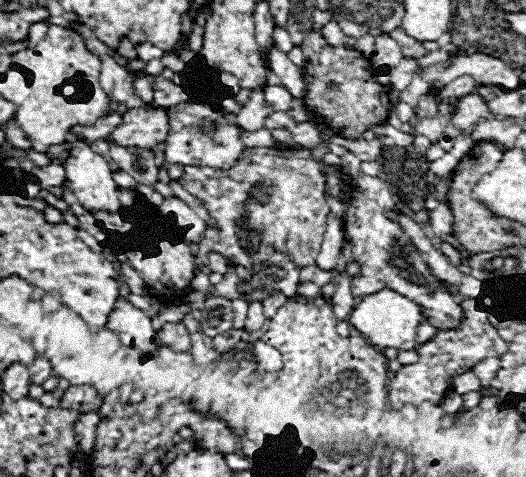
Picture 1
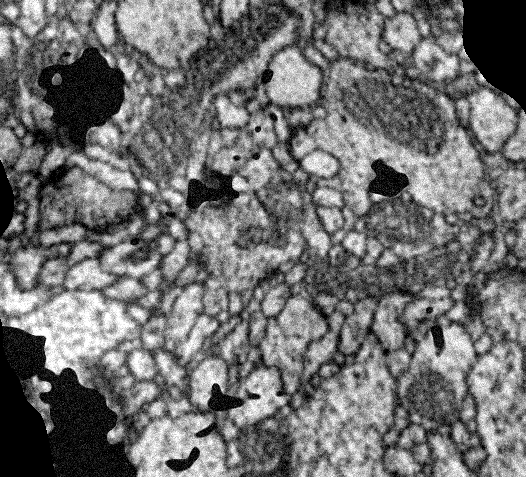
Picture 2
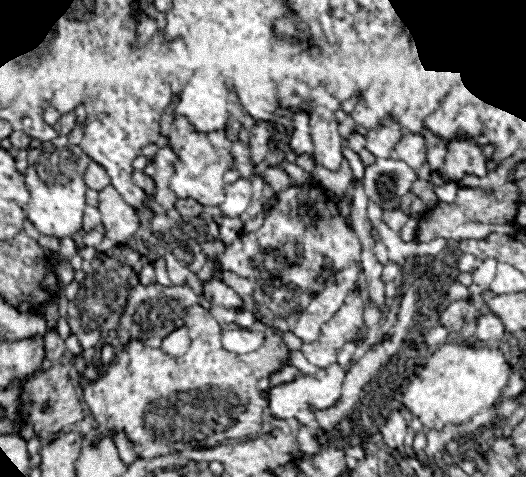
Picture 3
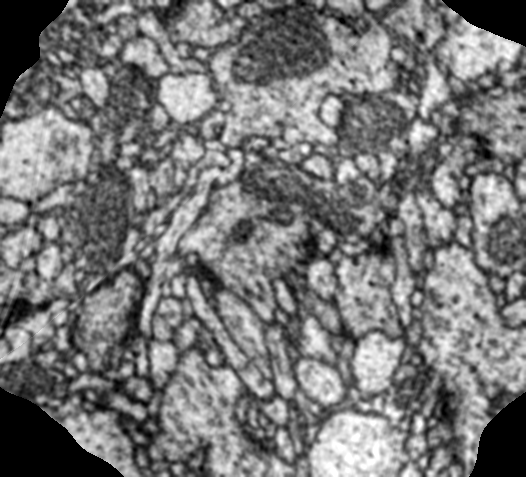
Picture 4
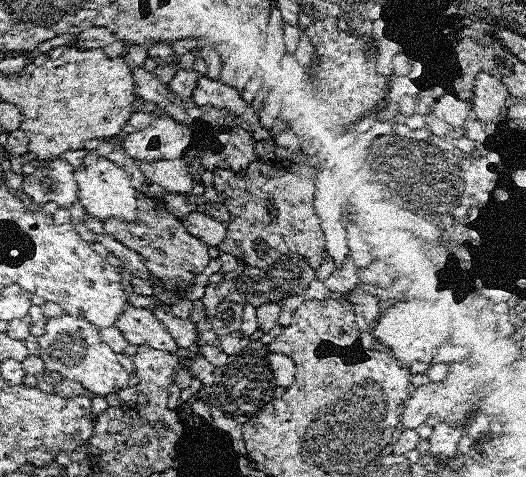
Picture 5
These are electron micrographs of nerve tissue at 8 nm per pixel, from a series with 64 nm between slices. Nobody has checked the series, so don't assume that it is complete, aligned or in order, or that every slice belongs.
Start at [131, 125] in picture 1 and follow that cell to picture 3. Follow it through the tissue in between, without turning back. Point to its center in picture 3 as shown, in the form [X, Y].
[253, 84]

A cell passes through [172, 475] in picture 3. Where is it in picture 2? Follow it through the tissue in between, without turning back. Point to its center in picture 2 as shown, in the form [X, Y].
[435, 64]

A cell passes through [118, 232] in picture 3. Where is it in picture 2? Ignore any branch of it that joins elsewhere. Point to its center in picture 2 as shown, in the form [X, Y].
[390, 328]

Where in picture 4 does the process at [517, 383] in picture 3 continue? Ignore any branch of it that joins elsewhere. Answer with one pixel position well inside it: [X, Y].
[5, 209]

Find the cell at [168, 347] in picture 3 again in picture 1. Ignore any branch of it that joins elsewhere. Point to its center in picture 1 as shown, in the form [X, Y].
[271, 361]

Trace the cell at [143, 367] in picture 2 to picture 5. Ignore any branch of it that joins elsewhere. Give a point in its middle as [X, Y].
[185, 82]

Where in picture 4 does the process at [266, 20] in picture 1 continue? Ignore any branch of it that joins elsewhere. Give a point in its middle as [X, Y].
[162, 357]

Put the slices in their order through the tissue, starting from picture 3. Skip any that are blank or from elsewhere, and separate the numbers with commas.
3, 2, 4, 5, 1

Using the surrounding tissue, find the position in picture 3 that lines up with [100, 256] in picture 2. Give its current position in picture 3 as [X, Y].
[413, 173]

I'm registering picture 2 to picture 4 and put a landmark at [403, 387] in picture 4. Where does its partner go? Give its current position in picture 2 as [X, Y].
[260, 439]

